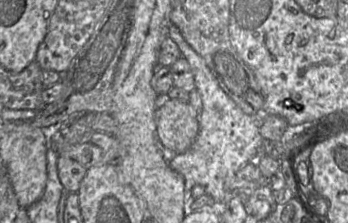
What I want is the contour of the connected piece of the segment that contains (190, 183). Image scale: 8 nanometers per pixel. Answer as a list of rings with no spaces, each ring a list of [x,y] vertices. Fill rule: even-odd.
[[[170,25],[168,36],[173,39],[189,65],[195,79],[195,88],[199,92],[203,111],[199,116],[199,132],[192,146],[184,153],[176,155],[170,167],[183,175],[186,196],[195,185],[205,188],[205,193],[212,196],[222,206],[232,193],[232,183],[236,173],[247,163],[255,162],[265,143],[260,133],[257,114],[246,114],[240,106],[220,87],[205,60],[185,41],[180,30]]]

